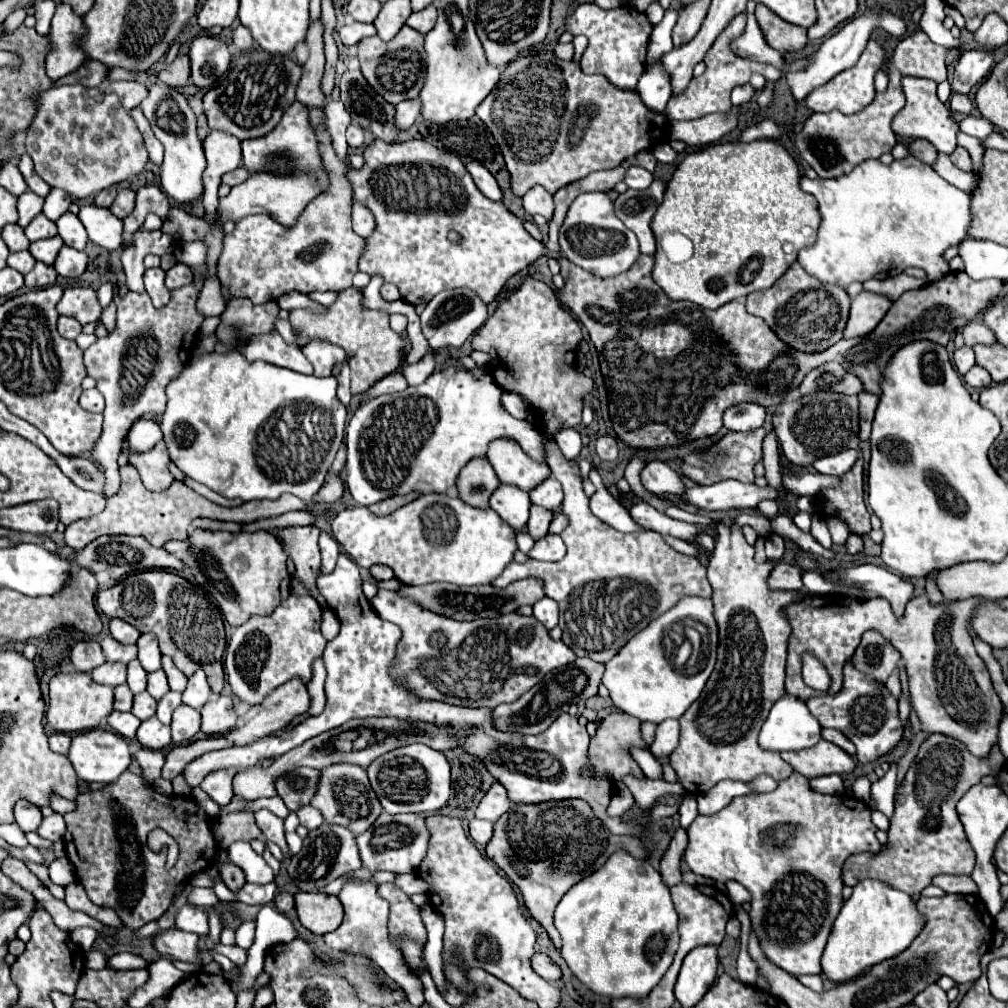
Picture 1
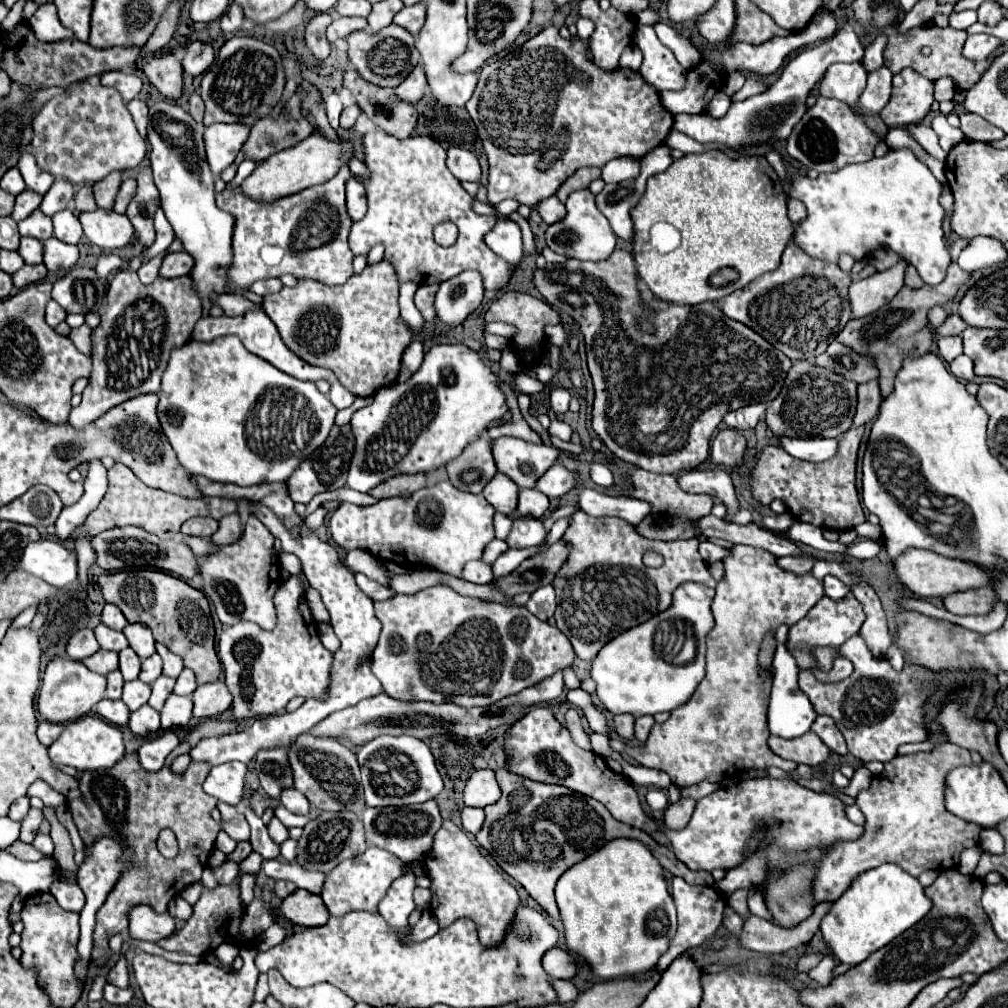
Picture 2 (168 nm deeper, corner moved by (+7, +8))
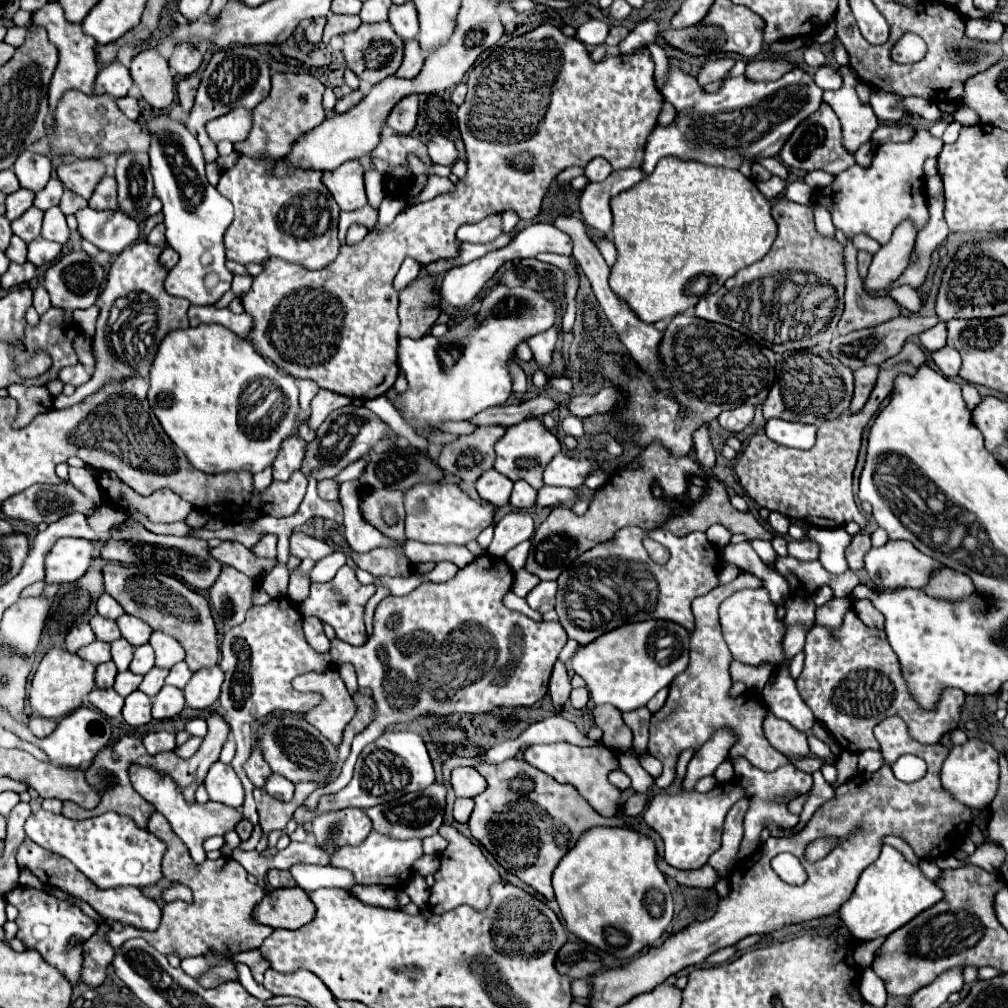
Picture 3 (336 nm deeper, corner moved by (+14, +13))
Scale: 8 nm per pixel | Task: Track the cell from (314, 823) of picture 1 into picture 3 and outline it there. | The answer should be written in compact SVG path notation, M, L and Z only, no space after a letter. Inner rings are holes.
M272 774L266 780L264 788L266 788L266 792L270 796L274 796L278 800L284 800L284 802L292 800L292 794L294 794L294 784L290 780L286 780L286 778L280 778L280 774Z

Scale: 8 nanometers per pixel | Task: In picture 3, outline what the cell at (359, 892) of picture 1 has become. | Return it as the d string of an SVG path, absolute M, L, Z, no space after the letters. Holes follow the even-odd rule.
M374 830L370 832L370 836L358 844L358 846L342 846L334 858L332 858L332 866L340 866L340 868L348 868L352 870L356 884L382 884L382 886L390 886L390 888L400 888L400 880L402 884L410 878L412 866L418 858L422 858L422 840L420 838L412 838L412 840L396 840L384 834L376 834Z

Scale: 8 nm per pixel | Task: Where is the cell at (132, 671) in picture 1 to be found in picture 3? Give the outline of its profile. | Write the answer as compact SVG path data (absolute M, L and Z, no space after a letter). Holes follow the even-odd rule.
M118 638L112 642L112 660L120 672L128 670L132 654L134 654L134 646L126 638Z

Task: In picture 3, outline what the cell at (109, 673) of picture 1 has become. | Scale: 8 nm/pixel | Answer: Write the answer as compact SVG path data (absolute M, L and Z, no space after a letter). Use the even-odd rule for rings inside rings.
M94 640L92 644L88 644L88 646L80 648L76 654L78 654L80 658L84 658L84 660L92 662L94 666L98 666L98 664L102 664L102 662L108 662L108 660L110 660L110 644L108 644L108 642Z

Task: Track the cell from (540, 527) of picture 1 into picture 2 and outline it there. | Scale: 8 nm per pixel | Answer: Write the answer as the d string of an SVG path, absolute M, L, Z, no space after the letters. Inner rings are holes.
M521 489L519 491L519 505L517 505L517 513L521 517L543 517L545 511L549 509L549 499L547 495L543 495L537 489Z

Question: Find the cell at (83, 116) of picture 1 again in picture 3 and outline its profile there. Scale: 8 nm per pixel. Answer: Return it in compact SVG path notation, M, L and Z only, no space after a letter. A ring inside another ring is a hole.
M70 90L60 100L56 114L56 124L48 130L48 144L52 150L70 154L74 158L100 158L106 154L122 154L128 150L132 136L142 132L142 126L122 114L112 96L86 96L78 90Z

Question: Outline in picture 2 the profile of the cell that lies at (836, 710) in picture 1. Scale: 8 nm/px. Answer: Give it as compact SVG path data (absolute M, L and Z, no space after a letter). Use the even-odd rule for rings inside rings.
M859 635L851 637L843 645L843 653L855 667L847 679L823 685L811 671L801 671L799 687L813 703L817 715L831 715L835 719L847 739L849 755L861 761L885 763L897 755L899 745L925 741L927 731L923 725L923 701L927 697L927 689L935 683L935 677L915 665L905 665L901 673L895 673L887 659L873 659Z

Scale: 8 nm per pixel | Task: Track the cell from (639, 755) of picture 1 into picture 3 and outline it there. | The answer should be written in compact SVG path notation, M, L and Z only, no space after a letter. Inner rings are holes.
M574 688L572 694L570 694L570 702L574 708L584 708L586 702L588 702L588 690L586 688Z

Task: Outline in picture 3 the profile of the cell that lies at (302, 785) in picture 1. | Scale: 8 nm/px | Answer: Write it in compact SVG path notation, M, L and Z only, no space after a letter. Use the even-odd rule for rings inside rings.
M254 748L250 758L244 762L244 772L248 776L248 780L254 784L254 786L264 786L266 778L272 774L270 766L264 762L262 754L260 754L260 748Z

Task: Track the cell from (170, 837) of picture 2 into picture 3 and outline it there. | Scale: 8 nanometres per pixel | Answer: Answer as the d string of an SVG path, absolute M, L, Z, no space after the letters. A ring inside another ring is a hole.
M154 812L150 816L148 830L152 830L152 834L164 838L164 842L168 846L166 854L164 854L164 862L162 862L164 878L170 880L172 884L188 886L194 894L194 902L186 904L182 900L174 900L170 904L164 904L160 926L154 932L140 930L136 926L124 926L120 932L108 930L106 942L112 948L118 948L128 938L144 938L158 952L162 952L166 956L176 954L180 960L190 958L190 956L216 954L222 960L216 966L212 966L208 972L200 974L196 978L198 984L204 988L214 988L220 982L238 980L238 970L236 970L236 964L232 960L234 954L260 948L262 942L274 932L272 928L260 926L252 920L252 910L264 898L266 888L262 888L258 884L250 884L246 878L248 876L246 870L230 856L222 856L218 860L204 860L202 864L196 864L192 860L188 848L184 846L184 842L180 842L180 838L176 838L172 826L168 824L168 820L160 812Z

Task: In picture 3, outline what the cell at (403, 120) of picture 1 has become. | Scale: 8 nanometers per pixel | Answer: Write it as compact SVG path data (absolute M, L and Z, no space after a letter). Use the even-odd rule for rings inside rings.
M406 40L404 42L404 60L396 72L400 78L414 78L424 64L424 52L420 50L418 40Z

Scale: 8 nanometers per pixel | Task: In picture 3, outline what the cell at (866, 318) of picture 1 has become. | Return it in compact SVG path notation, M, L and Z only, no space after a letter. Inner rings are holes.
M906 220L894 230L892 240L874 254L864 286L870 290L884 290L892 282L896 282L896 278L900 278L900 274L910 264L914 242L916 242L916 226Z

